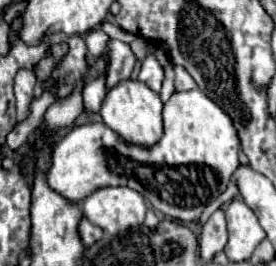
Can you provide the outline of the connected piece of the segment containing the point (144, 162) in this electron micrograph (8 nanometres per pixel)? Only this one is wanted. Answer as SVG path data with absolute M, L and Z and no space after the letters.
M199 88L189 92L175 92L169 98L169 102L163 106L163 124L165 124L163 138L151 148L139 148L133 144L127 146L103 122L75 126L53 146L51 164L49 164L49 170L45 172L47 184L63 198L67 198L71 204L83 202L89 194L105 186L131 186L131 188L137 188L137 192L143 194L153 204L153 208L163 212L165 216L171 216L183 222L199 220L207 204L211 204L219 194L225 192L233 172L239 168L241 140L237 136L231 116L225 110L221 110L211 98L207 98Z

